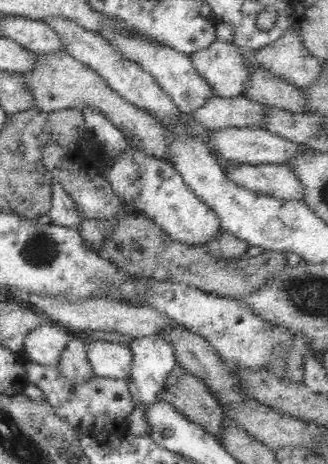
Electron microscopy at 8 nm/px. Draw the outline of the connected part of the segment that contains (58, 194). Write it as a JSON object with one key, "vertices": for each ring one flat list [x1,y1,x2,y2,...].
{"vertices":[[59,181,52,182,52,207,47,212,52,223,70,229,80,229,80,222,84,219,79,215,75,201,69,196]]}

